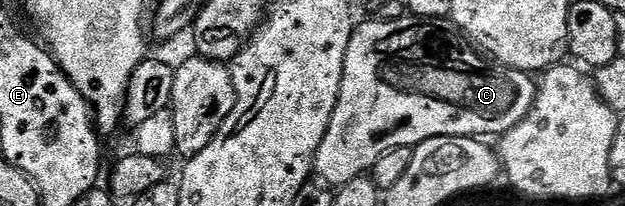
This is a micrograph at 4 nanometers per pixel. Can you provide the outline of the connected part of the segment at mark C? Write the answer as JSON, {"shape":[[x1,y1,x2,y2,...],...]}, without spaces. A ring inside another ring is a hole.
{"shape":[[414,16,390,22,372,21,362,26,360,23,347,44,339,100,335,104,331,124,327,124,327,132,313,156,316,177,321,177,320,181,326,187,336,188,368,175,379,156,400,146,412,148,423,140,439,136,481,138,489,136,485,134,506,134,524,120,533,107,537,82,523,70,510,70,508,66,494,64,484,57,473,62,472,56,465,54,466,43,452,21]]}

